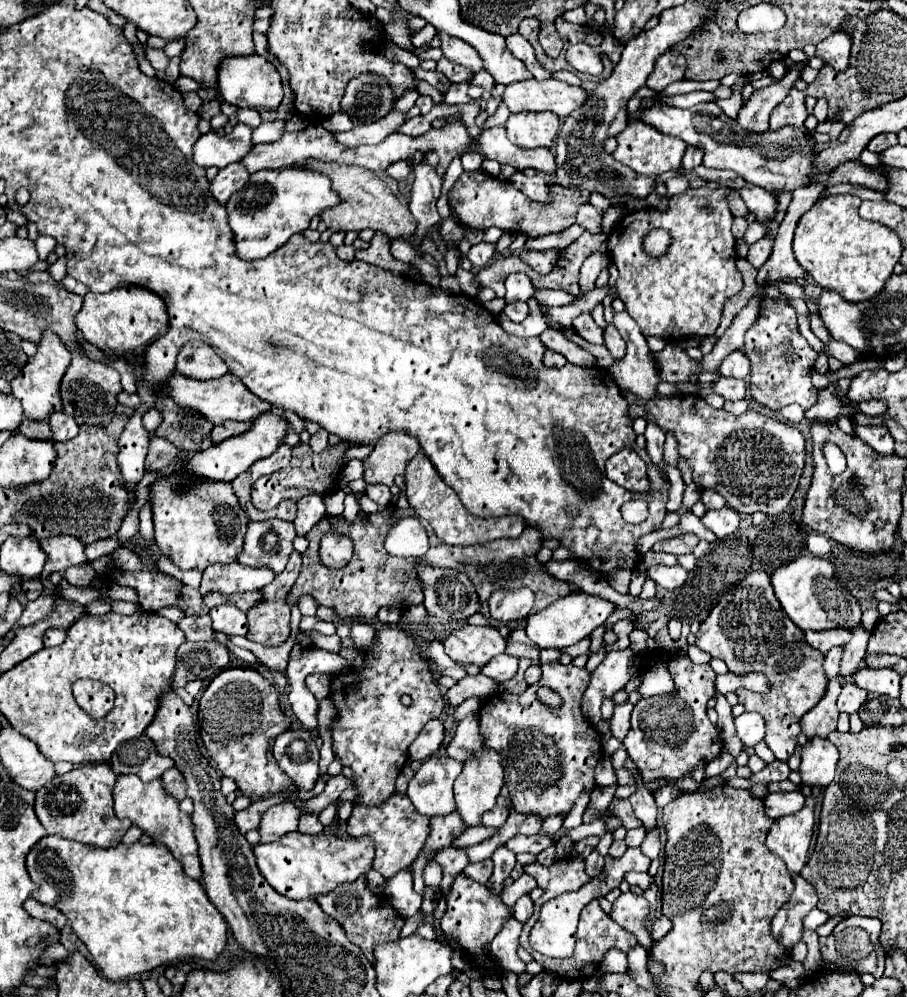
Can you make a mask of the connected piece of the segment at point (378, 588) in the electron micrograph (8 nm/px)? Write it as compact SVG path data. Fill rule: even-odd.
M390 506L382 512L368 514L368 518L362 518L358 514L354 522L346 522L344 516L324 516L316 524L316 528L312 528L306 534L310 548L302 554L304 564L302 564L298 580L294 582L292 590L288 592L288 604L292 606L298 602L300 596L308 594L316 600L318 606L334 608L336 616L340 616L344 620L354 618L354 620L364 620L364 622L374 620L382 606L396 604L400 610L404 610L412 604L422 604L422 588L420 588L420 578L418 578L418 570L416 570L416 560L390 556L382 544L386 538L386 532L398 518L396 514L398 514L398 510L394 506ZM330 530L352 536L352 540L354 540L354 556L348 562L348 566L344 566L342 570L328 570L318 560L320 538Z

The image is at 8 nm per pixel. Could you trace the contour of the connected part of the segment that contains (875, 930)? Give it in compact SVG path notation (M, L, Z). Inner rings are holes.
M848 916L846 920L842 920L828 938L820 938L820 950L822 950L822 958L826 962L834 962L840 968L848 968L854 970L858 974L868 972L872 974L876 980L882 978L884 974L884 952L882 952L882 944L880 944L880 928L882 922L876 918L868 918L868 916ZM838 944L848 952L848 954L838 954Z

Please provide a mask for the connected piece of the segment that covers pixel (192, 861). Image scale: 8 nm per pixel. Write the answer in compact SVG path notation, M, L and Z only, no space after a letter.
M118 776L114 790L112 790L112 796L114 796L114 812L118 818L130 818L132 824L142 828L148 836L152 836L152 840L156 844L164 844L172 852L172 856L182 862L184 872L190 878L200 880L202 868L200 868L198 844L194 838L192 820L188 814L184 814L178 808L178 802L174 800L174 796L170 796L164 790L162 780L142 782L138 776Z

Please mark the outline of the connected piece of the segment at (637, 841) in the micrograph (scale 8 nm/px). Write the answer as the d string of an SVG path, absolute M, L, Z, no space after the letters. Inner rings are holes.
M644 826L627 830L625 843L628 847L639 847L646 835Z

